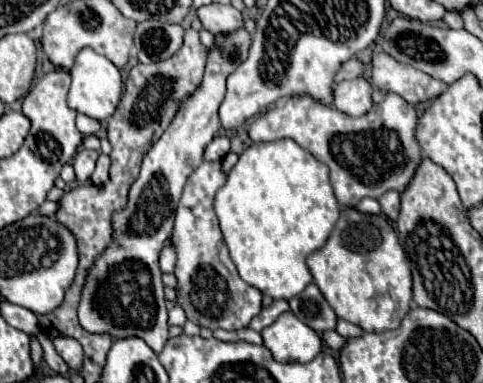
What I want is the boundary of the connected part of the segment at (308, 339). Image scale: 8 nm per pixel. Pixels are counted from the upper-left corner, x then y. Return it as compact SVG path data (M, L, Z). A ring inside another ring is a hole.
M291 311L281 313L273 325L261 331L263 345L271 349L273 357L283 363L307 363L321 353L321 337Z

